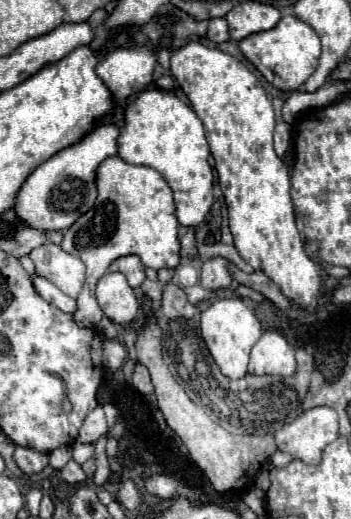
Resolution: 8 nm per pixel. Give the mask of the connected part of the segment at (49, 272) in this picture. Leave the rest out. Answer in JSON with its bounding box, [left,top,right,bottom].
[29,244,85,296]

